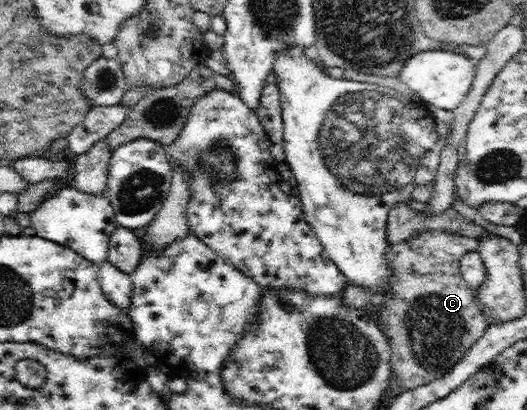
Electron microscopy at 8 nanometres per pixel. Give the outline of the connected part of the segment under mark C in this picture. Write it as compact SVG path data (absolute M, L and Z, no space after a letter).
M429 230L421 231L421 234L412 236L397 246L388 246L386 258L392 267L391 280L387 284L383 304L377 309L379 329L387 337L391 347L391 386L398 384L402 390L408 391L441 378L465 356L474 342L484 336L491 322L481 311L475 291L465 282L459 270L461 258L469 252L478 251L479 244L479 239L475 237L447 230Z

